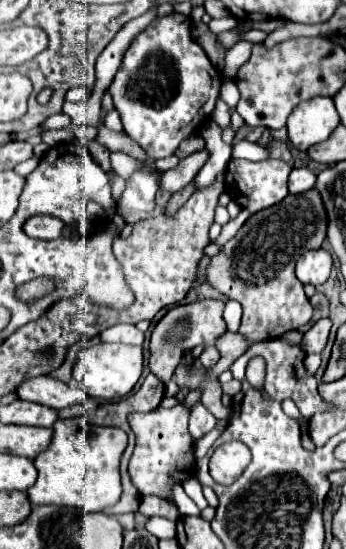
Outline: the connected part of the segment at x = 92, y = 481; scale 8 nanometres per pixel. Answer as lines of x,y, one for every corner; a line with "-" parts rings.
72,417
72,419
58,419
52,427
52,443
44,453
34,459
34,467
38,471
36,483
28,489
28,497
34,505
66,505
66,507
80,507
88,513
104,511
120,499
120,459
128,445
128,435
114,427
98,427
88,423
86,417

